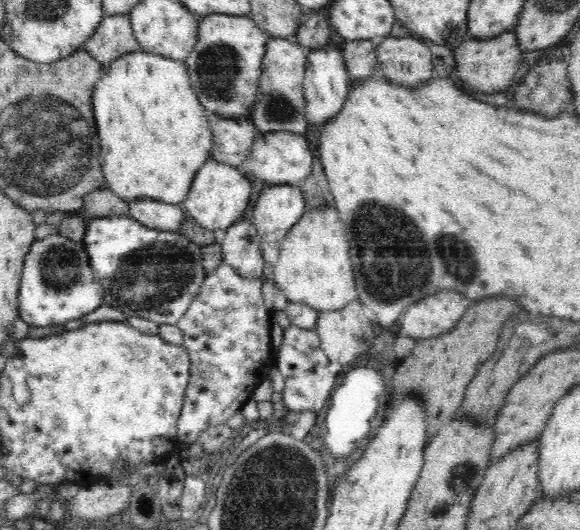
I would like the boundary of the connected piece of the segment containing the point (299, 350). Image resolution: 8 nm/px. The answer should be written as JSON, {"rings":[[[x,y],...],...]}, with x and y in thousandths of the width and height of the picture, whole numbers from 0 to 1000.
{"rings":[[[502,611],[491,621],[488,643],[478,668],[472,670],[476,691],[493,717],[488,738],[490,764],[498,775],[510,779],[528,777],[528,774],[545,781],[552,777],[569,751],[579,713],[566,698],[569,681],[552,653],[548,628]]]}

